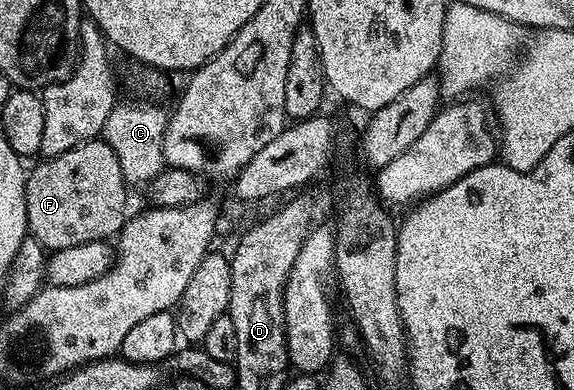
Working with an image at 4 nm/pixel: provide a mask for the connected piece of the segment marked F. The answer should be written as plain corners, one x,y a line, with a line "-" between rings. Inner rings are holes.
102,138
88,140
79,146
75,146
71,150
67,150
63,154
50,156
42,159
40,162
42,164
37,164
34,168
30,167
28,169
25,178
25,201
27,202
29,235
37,239
45,250
48,250
50,253
55,253
59,250
67,250
71,246
83,246
83,242
95,242
96,240
108,241
110,239
109,236
116,237
118,233
120,233
121,229
124,228
127,219
127,213
125,213
125,211
129,208
129,196
125,193
127,183
124,178
124,172
120,169
119,158
115,156
115,152
112,150
111,146
108,145
106,140

